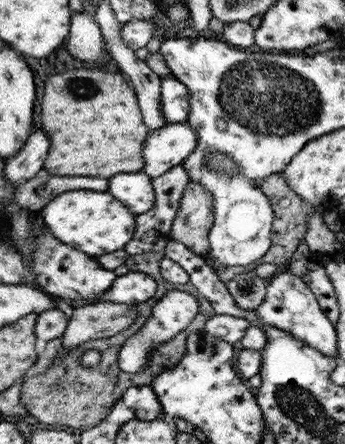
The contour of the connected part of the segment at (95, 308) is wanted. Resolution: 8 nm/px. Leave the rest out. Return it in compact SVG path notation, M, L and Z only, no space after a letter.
M113 301L92 302L76 307L62 337L65 352L92 339L116 336L138 318L135 304Z

